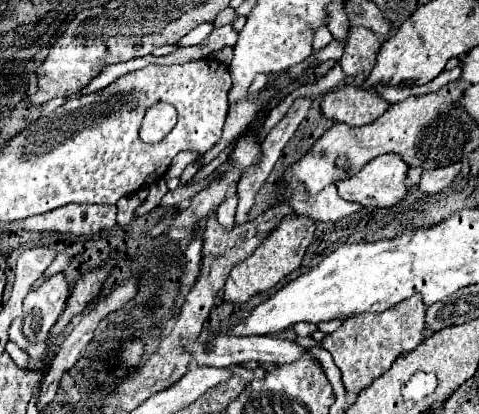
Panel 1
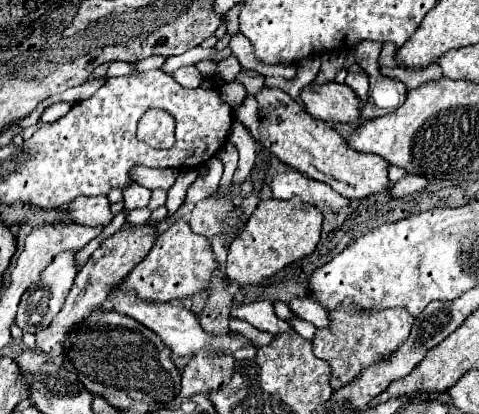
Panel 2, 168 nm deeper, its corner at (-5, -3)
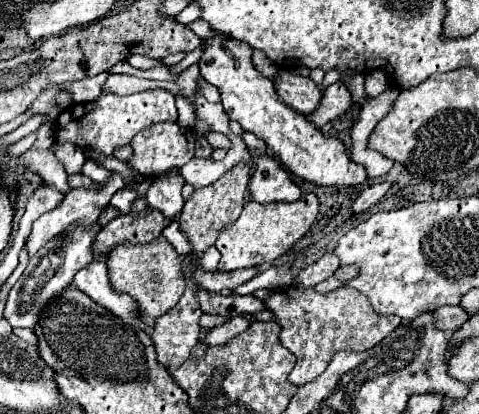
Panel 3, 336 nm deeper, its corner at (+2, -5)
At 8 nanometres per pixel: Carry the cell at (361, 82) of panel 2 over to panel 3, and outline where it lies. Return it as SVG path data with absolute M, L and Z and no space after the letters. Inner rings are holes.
M337 81L325 89L321 109L315 115L309 115L309 121L313 121L317 128L323 127L329 121L337 119L341 113L345 113L345 109L349 109L351 105L353 105L351 91L343 81Z

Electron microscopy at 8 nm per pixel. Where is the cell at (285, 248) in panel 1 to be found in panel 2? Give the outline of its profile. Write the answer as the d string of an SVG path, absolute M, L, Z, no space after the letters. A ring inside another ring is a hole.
M302 199L260 201L242 233L228 247L228 279L238 285L254 285L284 269L286 265L310 255L320 241L322 219L322 211L316 205L304 203Z

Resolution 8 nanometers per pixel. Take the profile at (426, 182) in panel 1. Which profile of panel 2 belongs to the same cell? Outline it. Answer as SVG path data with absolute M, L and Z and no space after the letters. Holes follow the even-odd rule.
M406 175L404 179L396 181L396 183L388 189L388 193L390 193L392 197L408 197L408 195L412 195L414 191L424 189L426 185L428 185L428 181L426 181L424 177L418 177L418 175Z

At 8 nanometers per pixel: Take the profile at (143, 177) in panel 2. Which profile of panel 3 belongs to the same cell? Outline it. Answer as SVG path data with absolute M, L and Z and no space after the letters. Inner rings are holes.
M91 159L85 161L83 173L85 173L87 177L91 177L93 181L97 181L97 183L105 183L105 179L111 177L111 171L107 171L107 169L101 167L101 165L95 165L95 161L91 161Z

